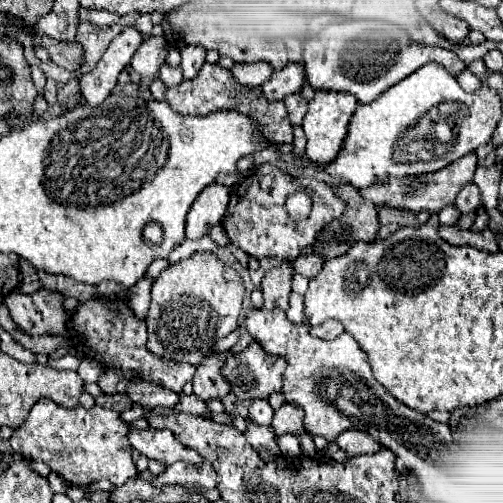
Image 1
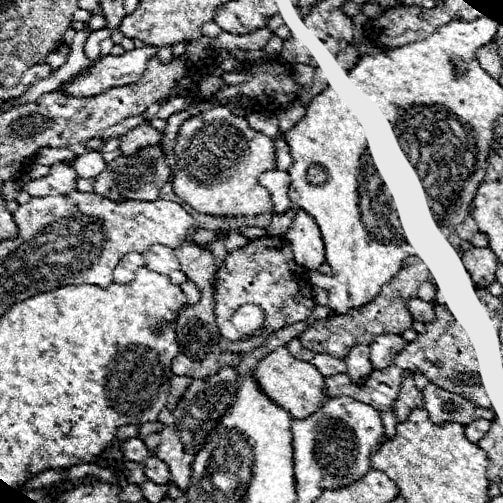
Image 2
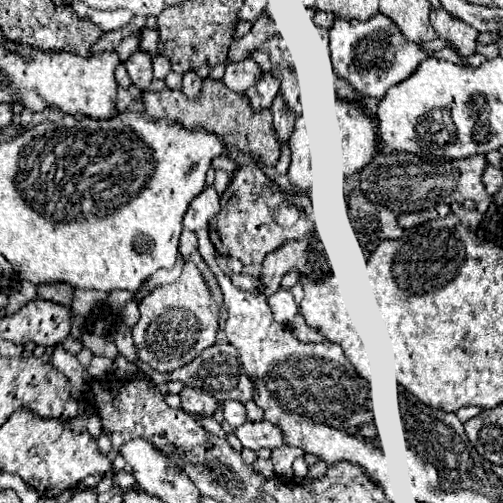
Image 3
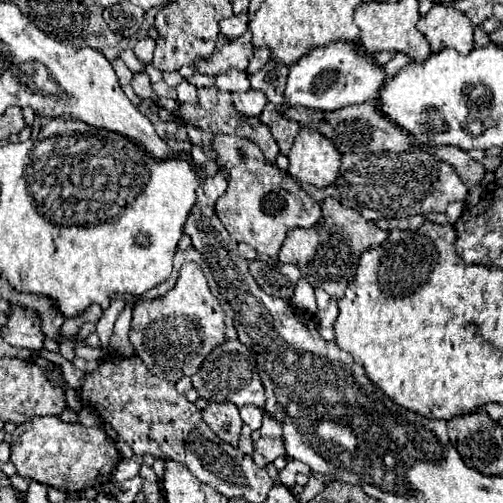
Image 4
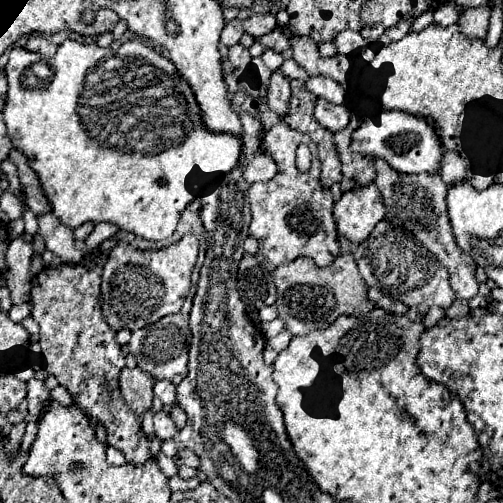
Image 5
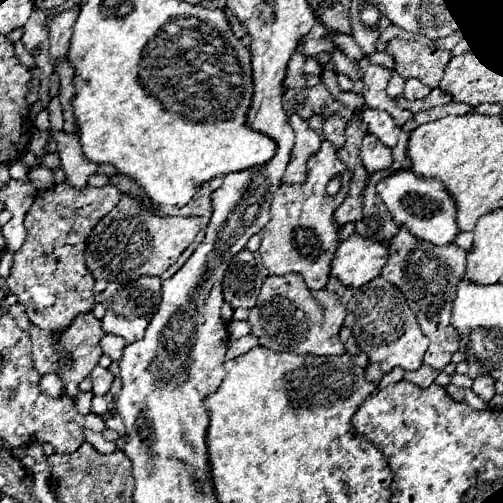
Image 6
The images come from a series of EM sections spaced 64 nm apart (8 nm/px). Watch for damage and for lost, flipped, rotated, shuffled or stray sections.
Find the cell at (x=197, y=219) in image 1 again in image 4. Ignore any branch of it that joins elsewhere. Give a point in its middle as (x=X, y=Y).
(x=214, y=188)

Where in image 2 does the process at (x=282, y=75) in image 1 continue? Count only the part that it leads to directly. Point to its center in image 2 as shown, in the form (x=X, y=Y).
(x=358, y=364)

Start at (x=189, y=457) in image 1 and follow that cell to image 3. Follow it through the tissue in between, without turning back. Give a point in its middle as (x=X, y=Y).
(x=158, y=476)

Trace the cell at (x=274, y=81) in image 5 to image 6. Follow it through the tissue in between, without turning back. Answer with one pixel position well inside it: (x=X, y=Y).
(x=334, y=127)

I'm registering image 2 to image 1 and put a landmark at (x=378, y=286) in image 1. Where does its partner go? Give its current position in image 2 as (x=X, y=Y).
(x=135, y=341)

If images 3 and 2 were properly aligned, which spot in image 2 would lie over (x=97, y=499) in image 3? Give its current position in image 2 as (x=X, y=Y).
(x=111, y=11)

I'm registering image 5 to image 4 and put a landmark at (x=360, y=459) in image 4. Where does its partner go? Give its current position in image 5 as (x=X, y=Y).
(x=246, y=484)

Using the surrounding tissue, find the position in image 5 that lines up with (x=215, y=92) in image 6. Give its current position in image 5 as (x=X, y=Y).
(x=157, y=118)

